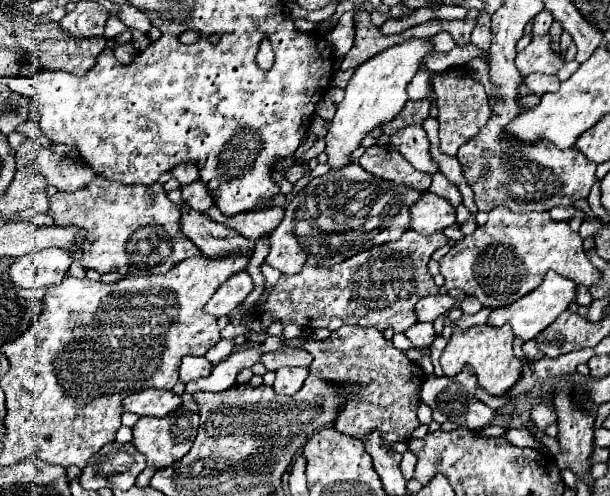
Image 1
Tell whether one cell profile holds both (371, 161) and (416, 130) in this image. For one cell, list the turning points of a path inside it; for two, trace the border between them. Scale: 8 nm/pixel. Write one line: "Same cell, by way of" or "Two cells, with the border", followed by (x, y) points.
Two cells, with the border (388, 146), (389, 149), (400, 153), (416, 170), (432, 175)

